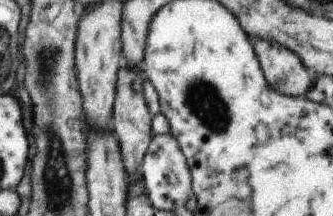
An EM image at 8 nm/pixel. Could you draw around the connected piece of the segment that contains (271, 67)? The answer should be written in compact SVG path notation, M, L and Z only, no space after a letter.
M253 40L270 87L283 96L303 96L313 86L312 73L295 52L267 40Z

